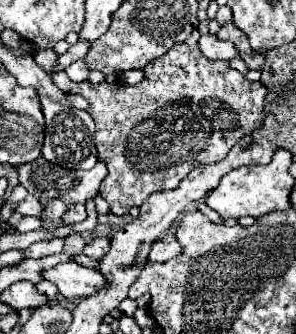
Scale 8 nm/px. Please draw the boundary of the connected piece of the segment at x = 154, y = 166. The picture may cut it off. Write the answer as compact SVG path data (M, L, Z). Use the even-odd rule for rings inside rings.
M198 29L184 41L170 49L170 53L150 61L144 67L144 79L138 85L122 85L122 83L74 83L68 79L64 71L54 73L52 81L64 93L78 93L88 99L88 113L96 123L96 155L98 161L106 163L108 175L100 185L100 195L110 205L110 213L124 215L130 207L140 207L142 201L154 193L164 189L174 189L180 181L196 167L206 163L216 163L228 155L228 151L236 145L236 141L254 129L258 129L264 121L264 97L266 87L262 83L248 81L242 73L232 69L226 61L210 61L202 57L198 49Z

